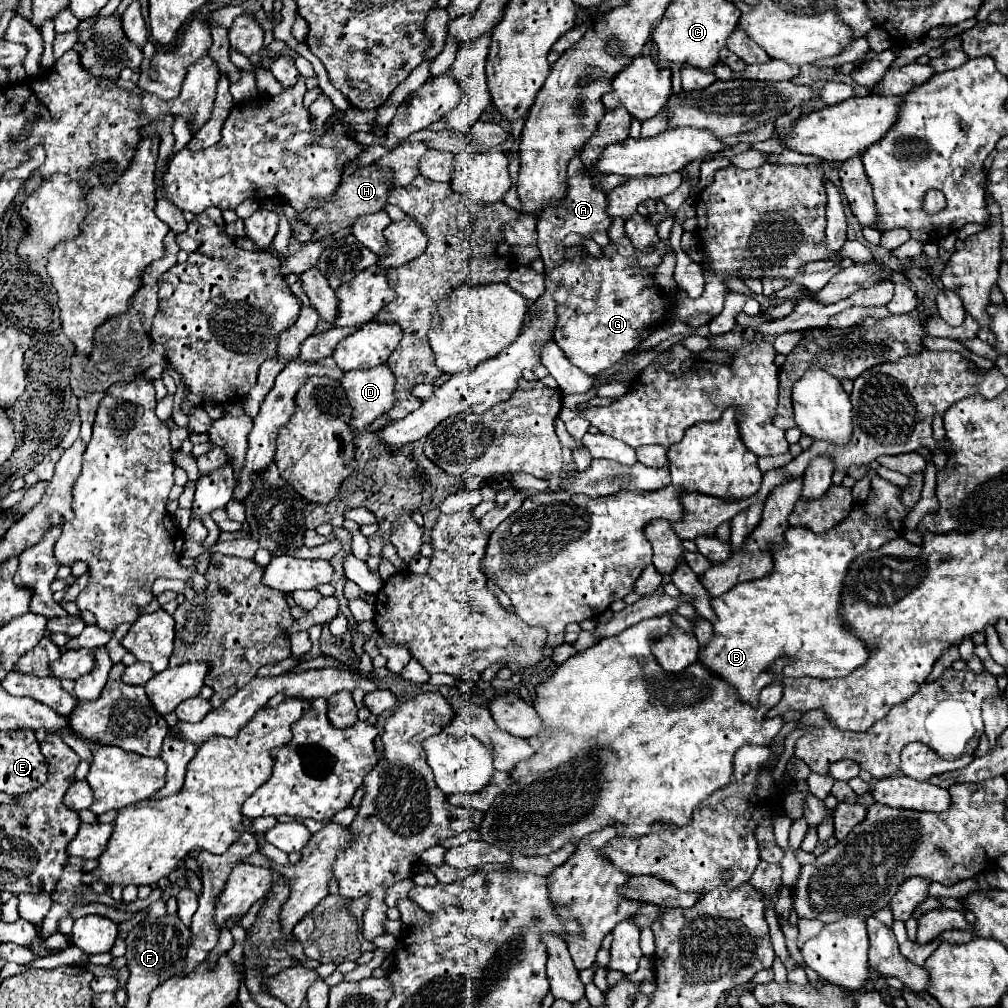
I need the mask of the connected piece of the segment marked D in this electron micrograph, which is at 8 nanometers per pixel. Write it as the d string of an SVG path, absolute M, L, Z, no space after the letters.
M387 363L369 371L349 371L341 385L353 405L353 421L349 423L353 429L363 429L395 403L395 373Z

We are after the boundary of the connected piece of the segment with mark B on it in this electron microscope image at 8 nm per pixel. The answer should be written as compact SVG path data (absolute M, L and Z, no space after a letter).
M871 479L871 495L869 495L869 511L865 505L855 505L851 513L833 529L825 533L813 533L807 527L789 527L785 535L785 543L773 547L773 551L781 551L781 555L773 553L775 569L771 575L749 581L749 583L737 583L729 593L723 593L721 597L715 597L711 601L711 607L717 613L717 621L713 623L715 637L713 641L699 651L699 661L713 669L713 673L725 677L731 685L737 687L739 697L743 701L749 701L753 705L753 697L759 697L759 691L769 685L775 675L767 673L769 665L777 657L793 657L795 663L783 669L783 677L817 677L817 679L833 679L833 677L845 677L853 673L857 667L865 665L869 655L873 653L871 647L861 643L861 639L855 639L841 617L841 583L845 581L845 575L849 571L849 563L857 559L857 555L863 555L865 551L873 551L881 547L885 541L891 541L901 535L903 523L909 515L909 507L901 501L901 487L881 479Z

